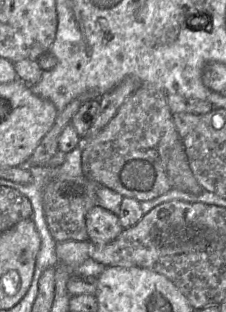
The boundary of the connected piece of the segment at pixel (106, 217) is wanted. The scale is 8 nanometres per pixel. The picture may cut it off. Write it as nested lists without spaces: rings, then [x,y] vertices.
[[[94,206],[87,212],[85,222],[88,240],[94,245],[113,241],[124,229],[118,215],[99,206]]]

